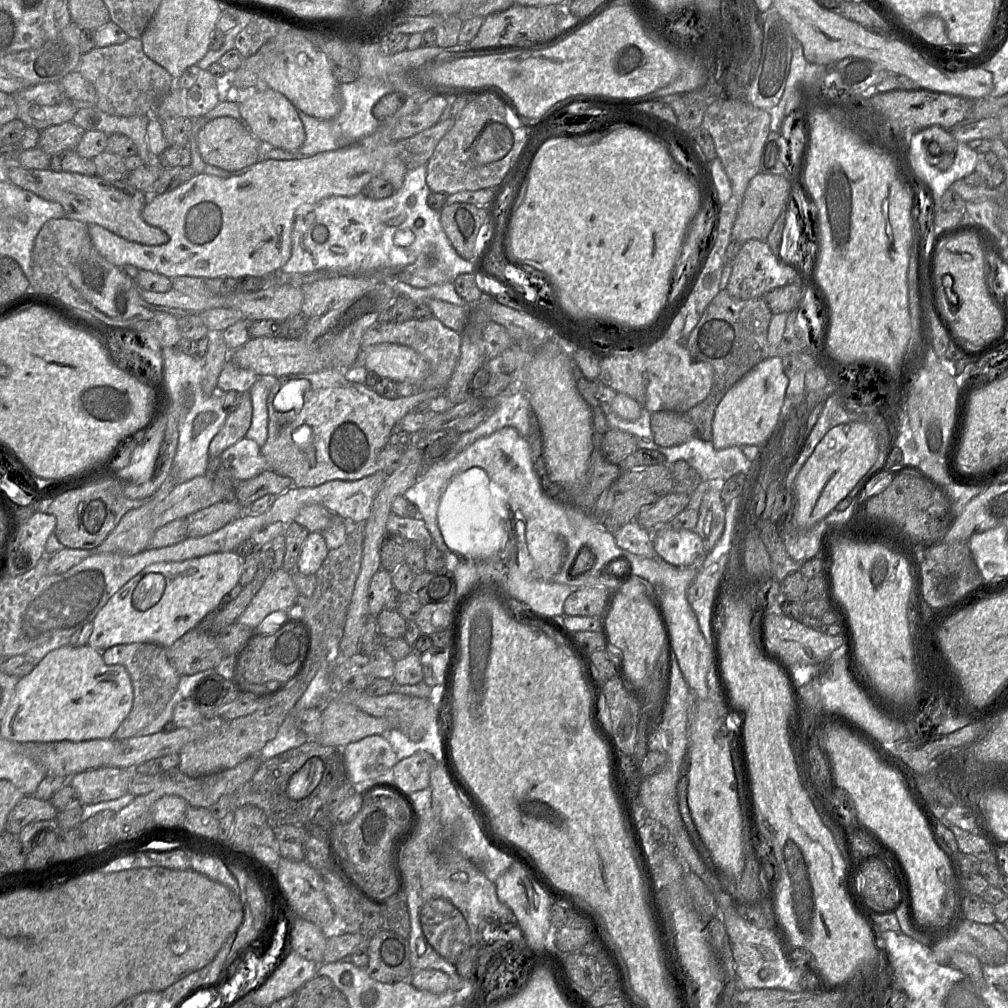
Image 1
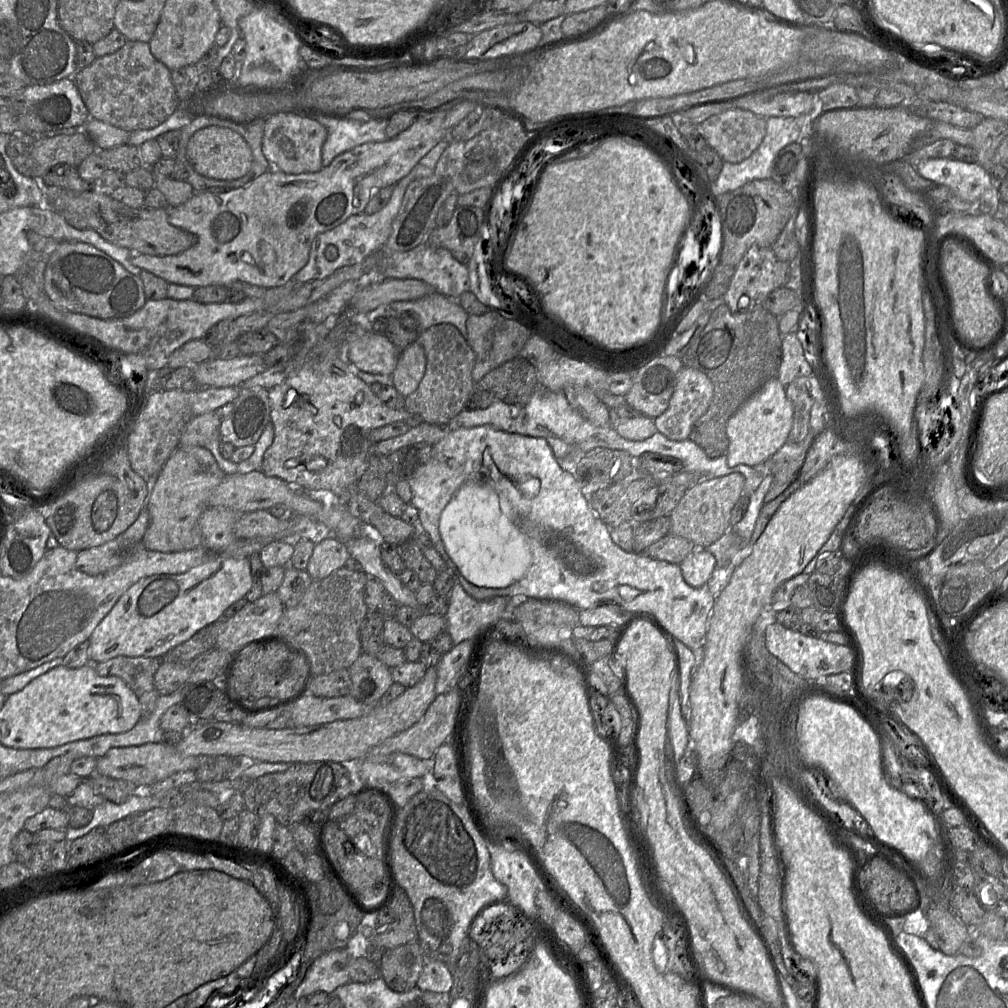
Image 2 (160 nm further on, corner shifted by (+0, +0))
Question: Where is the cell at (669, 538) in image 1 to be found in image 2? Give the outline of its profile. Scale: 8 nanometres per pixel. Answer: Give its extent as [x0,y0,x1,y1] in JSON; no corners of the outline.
[679,546,715,588]

